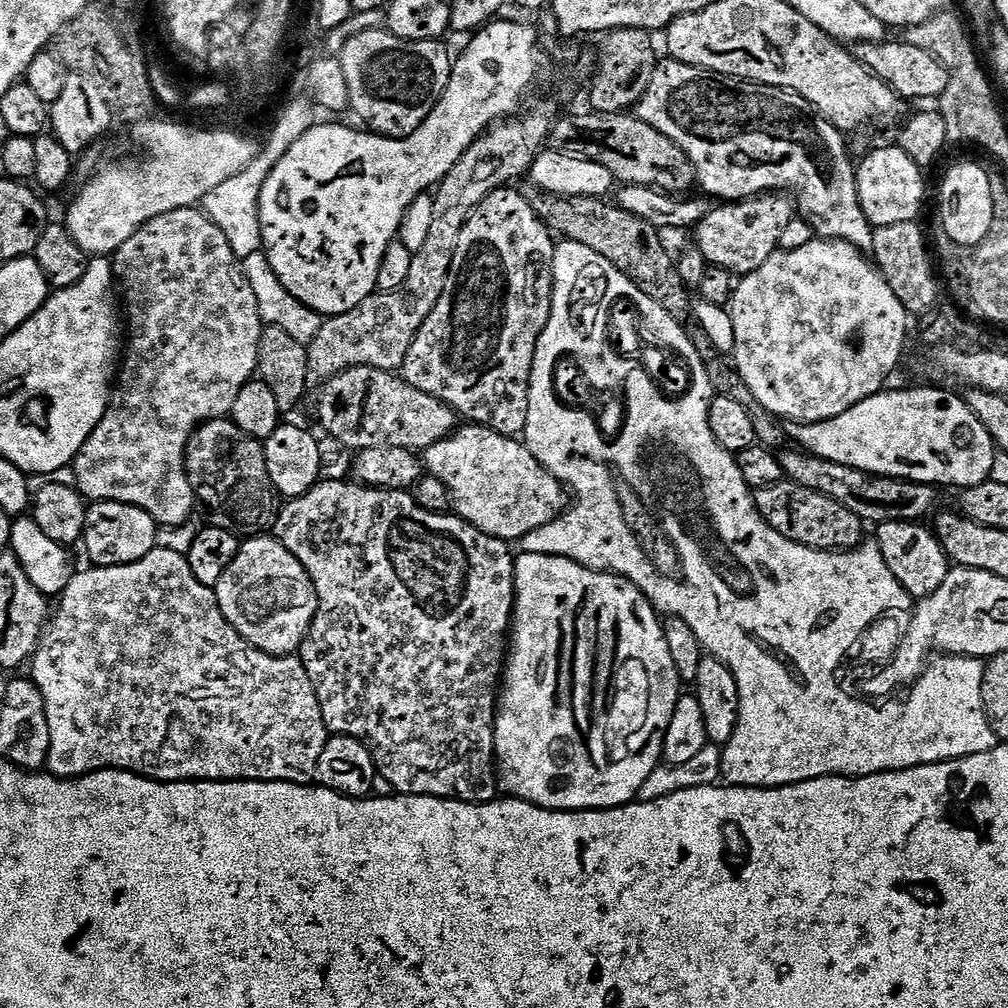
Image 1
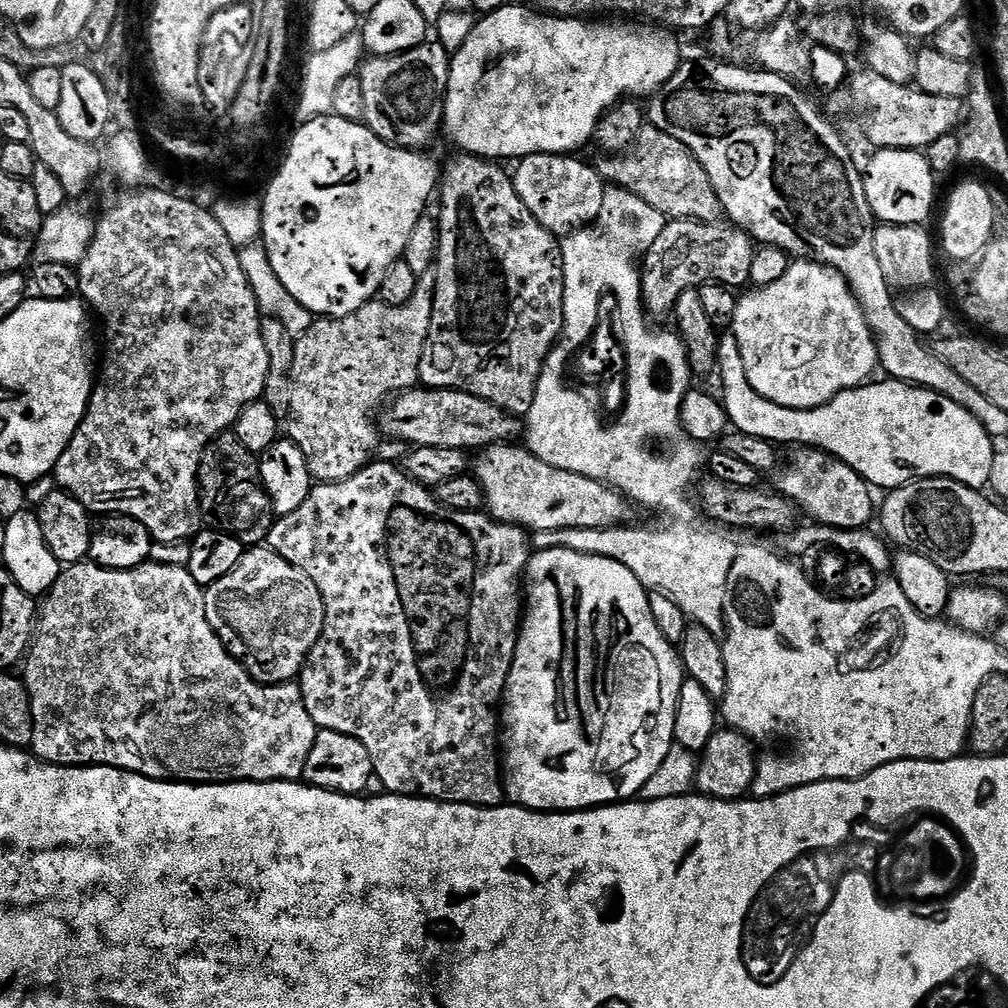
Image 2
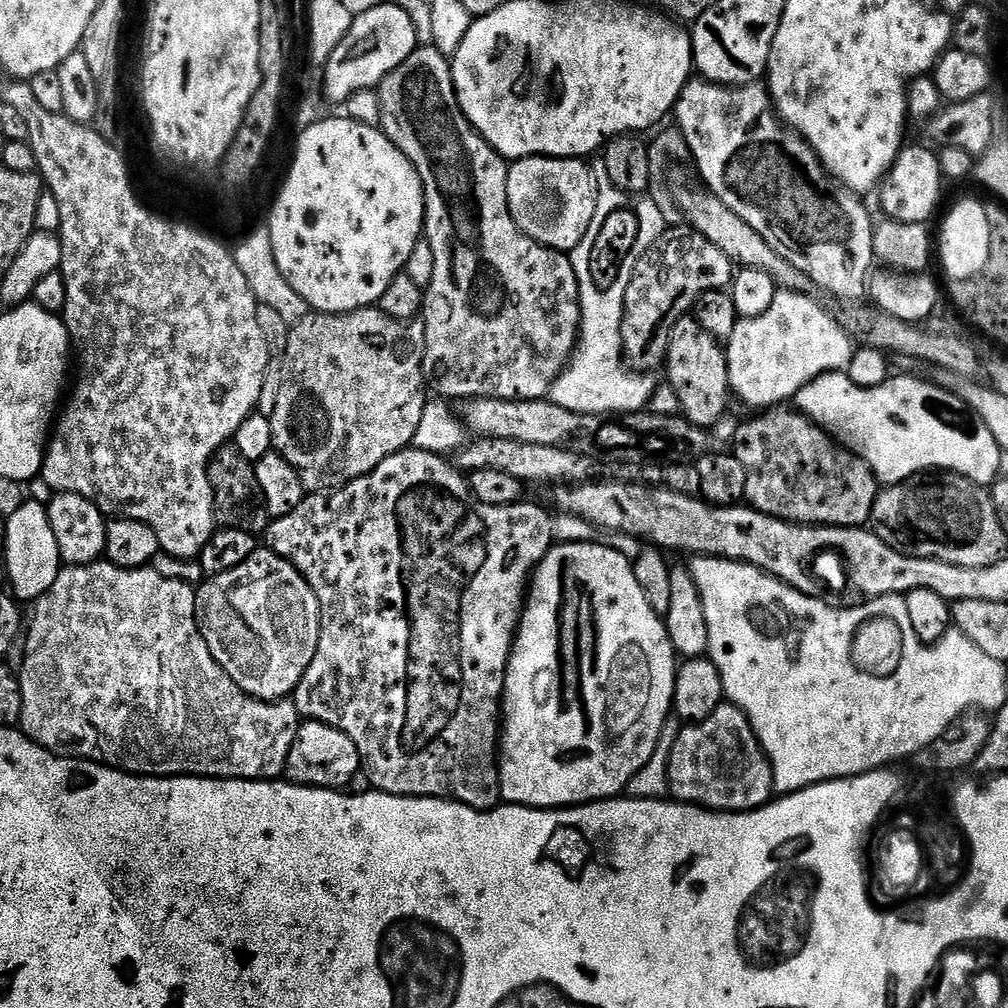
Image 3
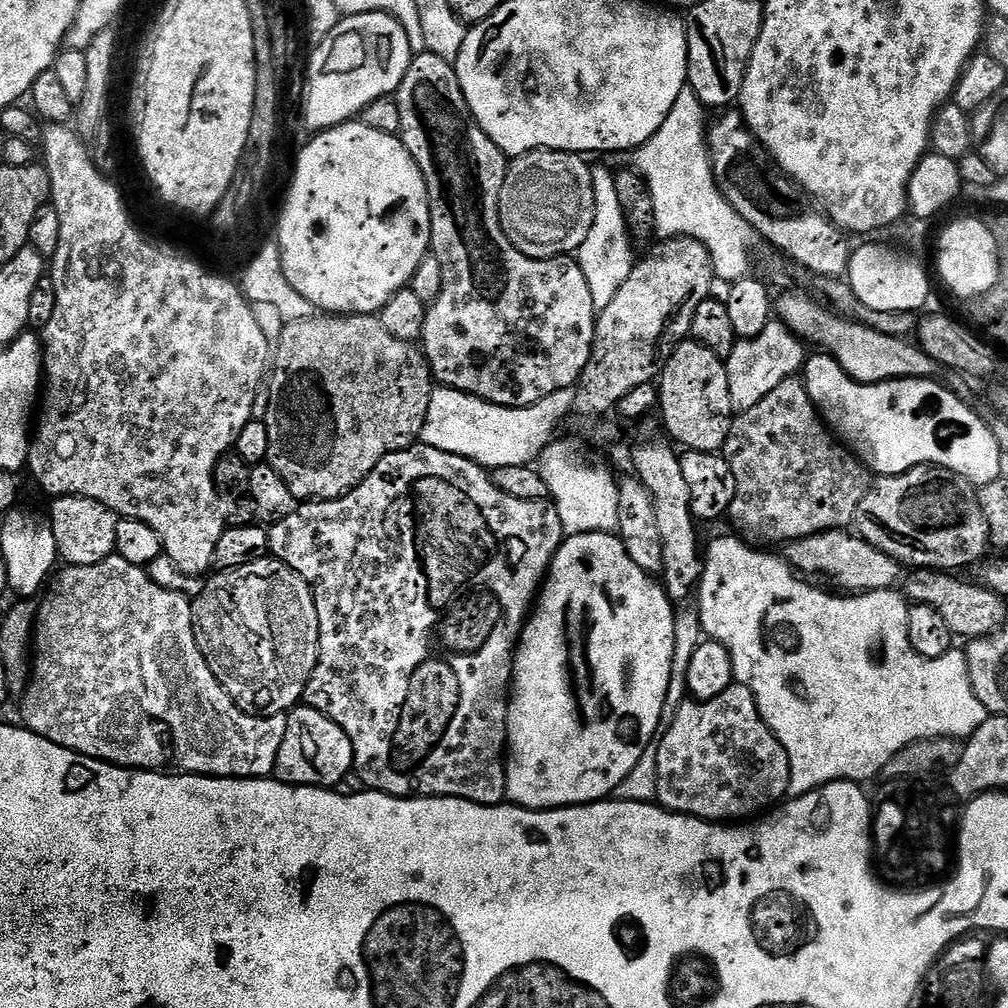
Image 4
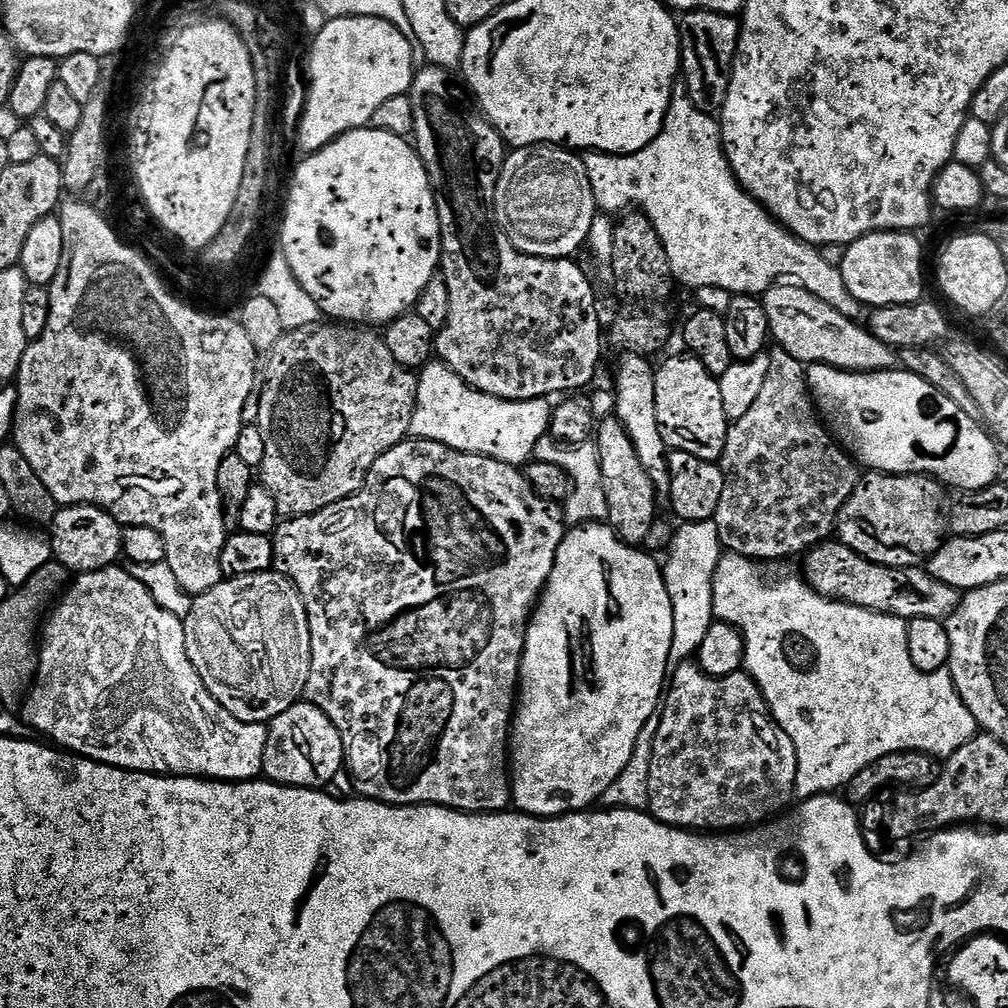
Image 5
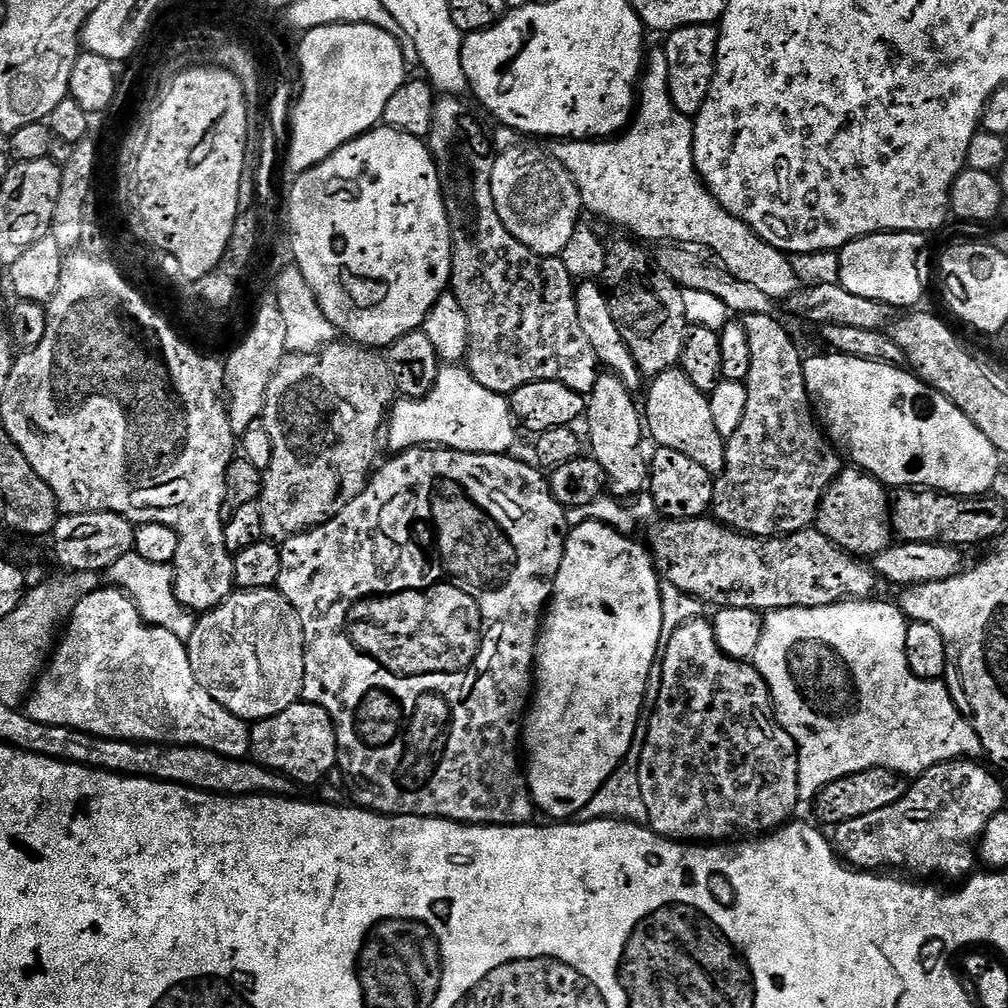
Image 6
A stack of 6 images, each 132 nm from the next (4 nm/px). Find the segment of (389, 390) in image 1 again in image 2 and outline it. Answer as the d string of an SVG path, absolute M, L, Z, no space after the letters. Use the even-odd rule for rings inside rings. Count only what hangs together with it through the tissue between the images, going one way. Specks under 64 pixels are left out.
M423 386L399 393L379 413L378 427L387 439L403 441L408 446L450 446L465 450L483 450L493 444L511 441L516 438L512 436L522 432L521 421L512 413L474 394L457 392L454 388Z

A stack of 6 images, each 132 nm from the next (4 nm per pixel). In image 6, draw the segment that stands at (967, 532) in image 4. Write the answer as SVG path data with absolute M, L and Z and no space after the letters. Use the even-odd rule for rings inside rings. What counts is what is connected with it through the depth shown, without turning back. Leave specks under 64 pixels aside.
M848 466L826 490L816 515L815 529L830 542L857 558L871 558L892 547L894 533L890 519L890 496L885 485L862 468Z

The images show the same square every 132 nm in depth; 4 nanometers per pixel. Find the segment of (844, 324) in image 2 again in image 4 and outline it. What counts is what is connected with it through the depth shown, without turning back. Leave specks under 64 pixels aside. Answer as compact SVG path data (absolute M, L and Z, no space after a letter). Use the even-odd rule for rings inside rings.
M773 322L758 334L758 338L740 340L728 355L728 381L730 382L730 402L737 413L758 406L778 382L793 379L803 369L806 359L806 345L787 328L786 325Z

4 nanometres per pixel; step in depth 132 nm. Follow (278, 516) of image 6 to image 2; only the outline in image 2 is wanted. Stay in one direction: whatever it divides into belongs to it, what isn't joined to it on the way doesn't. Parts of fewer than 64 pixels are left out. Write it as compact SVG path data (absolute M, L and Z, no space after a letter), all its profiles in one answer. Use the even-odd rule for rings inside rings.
M429 270L418 277L410 302L402 306L390 306L376 298L363 304L354 314L313 319L310 330L295 337L292 397L286 417L286 436L293 440L298 450L302 450L313 481L345 480L365 467L373 457L376 445L382 440L374 413L389 398L420 384L422 350L428 341L434 314L435 289L436 274Z

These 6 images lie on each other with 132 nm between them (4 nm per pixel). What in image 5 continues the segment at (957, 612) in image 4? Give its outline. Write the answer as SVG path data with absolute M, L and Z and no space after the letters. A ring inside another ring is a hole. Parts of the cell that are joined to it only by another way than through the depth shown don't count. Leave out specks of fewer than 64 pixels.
M825 542L811 549L803 560L803 579L819 596L907 621L918 618L947 621L962 599L957 589L938 582L923 567L891 568L875 564L839 542Z

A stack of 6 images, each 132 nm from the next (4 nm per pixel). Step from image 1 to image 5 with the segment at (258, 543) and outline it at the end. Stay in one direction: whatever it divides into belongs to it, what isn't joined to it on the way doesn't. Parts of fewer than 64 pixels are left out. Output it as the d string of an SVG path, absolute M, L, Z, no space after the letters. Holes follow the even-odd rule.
M273 570L270 572L259 572L249 576L233 576L221 579L220 583L215 584L210 590L206 590L201 596L195 597L190 606L190 614L183 616L184 633L186 634L186 654L190 654L190 662L194 670L198 670L198 678L210 690L210 694L234 718L238 718L247 724L268 724L278 714L290 710L290 706L301 703L306 682L310 678L310 666L312 665L312 643L310 642L310 626L308 625L308 615L304 600L300 597L300 592L296 585L287 576Z

